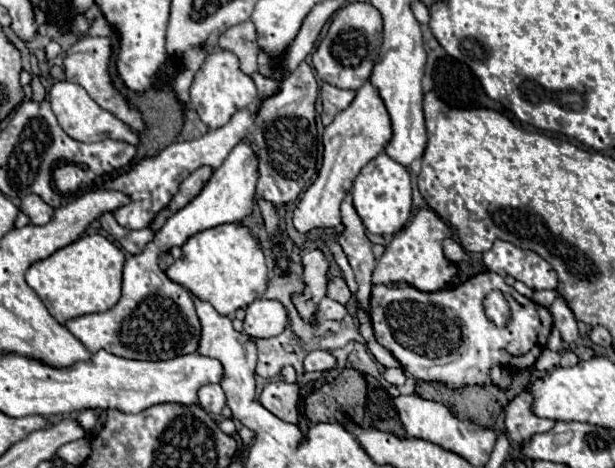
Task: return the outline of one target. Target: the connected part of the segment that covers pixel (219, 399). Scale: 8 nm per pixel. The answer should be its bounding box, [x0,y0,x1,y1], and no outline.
[199,385,227,415]

